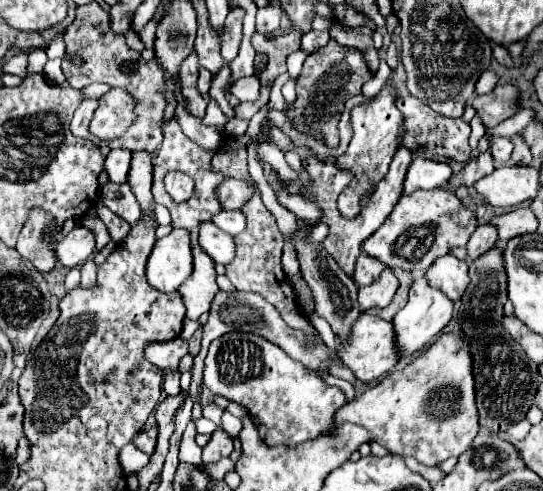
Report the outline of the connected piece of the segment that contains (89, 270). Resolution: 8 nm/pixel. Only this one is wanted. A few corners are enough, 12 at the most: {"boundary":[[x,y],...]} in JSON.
{"boundary":[[87,260],[81,268],[81,286],[95,284],[97,266]]}

